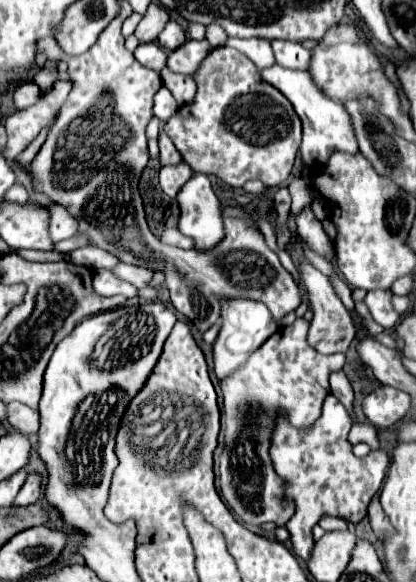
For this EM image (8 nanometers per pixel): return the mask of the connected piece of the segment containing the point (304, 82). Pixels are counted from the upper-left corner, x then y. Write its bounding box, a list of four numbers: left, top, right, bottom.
[259,64,357,166]

